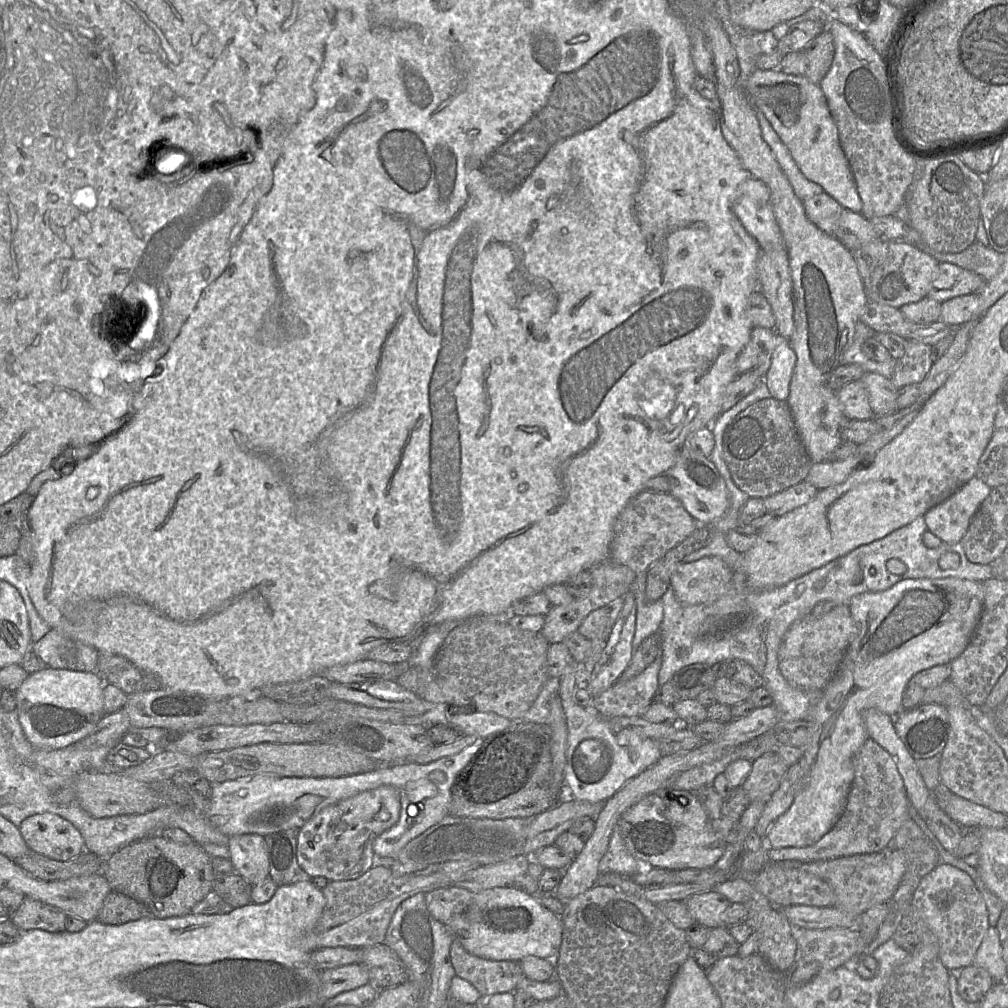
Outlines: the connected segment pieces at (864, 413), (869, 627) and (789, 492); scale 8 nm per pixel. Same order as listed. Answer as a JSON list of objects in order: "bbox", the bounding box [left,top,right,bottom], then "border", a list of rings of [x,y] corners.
[{"bbox":[837,379,873,420],"border":[[[860,379],[844,385],[837,391],[837,396],[847,419],[867,420],[873,418],[868,393]]]},{"bbox":[766,577,984,848],"border":[[[919,577],[919,578],[904,578],[895,583],[890,588],[880,591],[880,592],[865,592],[857,594],[852,597],[849,608],[851,616],[854,620],[855,628],[853,637],[847,648],[847,651],[841,661],[841,664],[832,678],[832,680],[827,684],[827,686],[822,691],[822,696],[820,700],[815,705],[814,709],[810,713],[807,721],[813,724],[813,733],[808,744],[804,747],[804,753],[800,758],[800,763],[805,771],[805,785],[801,788],[790,808],[777,818],[777,820],[770,827],[766,840],[769,846],[772,848],[785,848],[785,847],[807,847],[818,842],[826,833],[828,833],[836,824],[840,816],[842,815],[844,808],[847,803],[848,795],[854,779],[854,758],[859,750],[862,748],[864,743],[869,738],[868,732],[866,730],[862,713],[867,709],[877,709],[882,713],[890,715],[892,717],[896,716],[902,709],[902,696],[910,681],[910,679],[918,672],[930,668],[932,666],[950,663],[953,659],[958,657],[967,647],[970,639],[975,631],[975,628],[980,619],[984,602],[984,588],[982,581],[969,580],[957,577],[943,577],[943,578],[929,578],[929,577]]]},{"bbox":[764,480,819,517],"border":[[[803,480],[783,491],[764,498],[767,513],[775,517],[790,512],[812,500],[819,490]]]}]

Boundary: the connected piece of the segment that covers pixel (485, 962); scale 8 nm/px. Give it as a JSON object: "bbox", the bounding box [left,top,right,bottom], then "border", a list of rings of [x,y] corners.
{"bbox":[450,938,524,1000],"border":[[[457,938],[450,946],[450,958],[455,974],[470,982],[480,993],[481,1000],[505,992],[514,992],[524,977],[519,961],[496,961],[470,954]]]}

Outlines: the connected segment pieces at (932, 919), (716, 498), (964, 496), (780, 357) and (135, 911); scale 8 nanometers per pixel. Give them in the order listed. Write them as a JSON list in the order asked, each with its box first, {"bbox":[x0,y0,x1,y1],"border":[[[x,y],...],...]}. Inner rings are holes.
[{"bbox":[911,861,989,972],"border":[[[941,861],[922,877],[911,904],[937,936],[939,959],[946,969],[958,972],[971,965],[989,928],[989,921],[985,901],[970,876]]]},{"bbox":[665,446,729,525],"border":[[[686,446],[677,453],[674,465],[665,472],[670,481],[669,494],[678,499],[698,525],[709,525],[724,515],[729,507],[726,482],[711,460]]]},{"bbox":[924,476,992,543],"border":[[[974,476],[948,499],[924,514],[928,530],[945,543],[961,541],[979,506],[992,488]]]},{"bbox":[764,336,796,401],"border":[[[778,336],[778,343],[771,356],[771,364],[764,383],[771,397],[786,401],[789,397],[790,381],[796,365],[796,354],[789,340]]]},{"bbox":[96,891,151,925],"border":[[[112,891],[106,896],[96,920],[107,925],[121,925],[151,916],[148,908],[139,901]]]}]

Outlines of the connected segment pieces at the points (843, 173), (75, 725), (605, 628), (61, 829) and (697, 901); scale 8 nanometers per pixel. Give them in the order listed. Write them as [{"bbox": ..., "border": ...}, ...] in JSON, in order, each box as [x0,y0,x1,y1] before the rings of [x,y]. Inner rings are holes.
[{"bbox":[746,69,862,212],"border":[[[756,69],[747,81],[746,93],[771,123],[803,175],[820,185],[825,193],[845,209],[861,212],[862,201],[855,179],[819,85],[803,75]]]},{"bbox":[16,668,105,749],"border":[[[46,668],[29,674],[16,690],[19,722],[36,749],[61,749],[88,736],[105,715],[105,680],[97,672]]]},{"bbox":[577,598,624,640],"border":[[[617,598],[609,604],[592,611],[583,620],[577,632],[588,640],[608,639],[623,605],[624,599]]]},{"bbox":[19,813,85,860],"border":[[[55,813],[32,815],[20,824],[19,830],[30,850],[53,860],[73,859],[85,849],[79,830]]]},{"bbox":[684,890,731,929],"border":[[[713,890],[693,894],[684,902],[694,920],[709,929],[722,927],[722,915],[731,905],[726,896]]]}]

